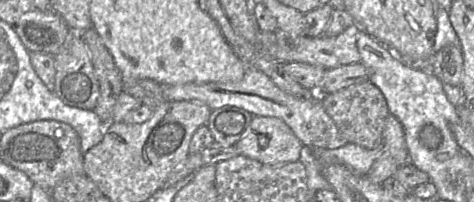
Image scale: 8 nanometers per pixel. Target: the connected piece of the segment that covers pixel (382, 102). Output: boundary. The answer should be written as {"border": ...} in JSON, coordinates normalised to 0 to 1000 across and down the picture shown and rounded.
{"border":[[[781,396],[734,426],[703,460],[679,465],[686,550],[734,708],[774,738],[804,733],[808,644],[821,545],[810,470]]]}

